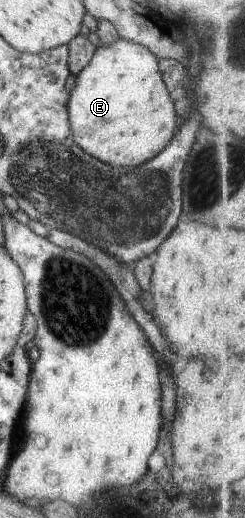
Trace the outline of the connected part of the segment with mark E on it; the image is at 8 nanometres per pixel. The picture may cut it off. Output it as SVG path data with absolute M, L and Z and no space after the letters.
M119 38L109 46L97 47L75 78L66 102L68 123L75 144L89 156L114 167L136 167L159 154L172 139L175 130L174 102L163 84L158 58L145 45Z

